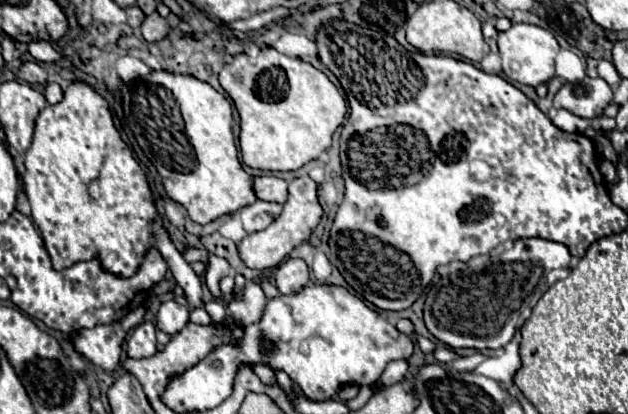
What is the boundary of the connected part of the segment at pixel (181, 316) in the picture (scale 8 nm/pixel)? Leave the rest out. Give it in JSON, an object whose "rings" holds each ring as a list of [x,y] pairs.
{"rings":[[[163,301],[157,311],[157,329],[175,335],[189,323],[189,309],[177,301]]]}

